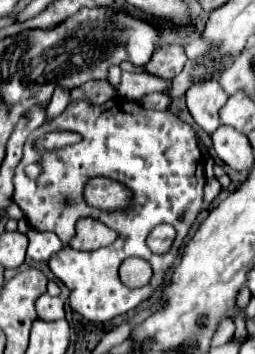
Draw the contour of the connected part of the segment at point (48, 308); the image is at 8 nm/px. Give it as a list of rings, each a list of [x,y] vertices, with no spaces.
[[[48,293],[36,301],[36,311],[38,317],[44,321],[64,319],[64,303],[60,301],[60,297],[50,297]]]

